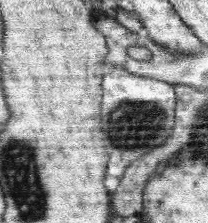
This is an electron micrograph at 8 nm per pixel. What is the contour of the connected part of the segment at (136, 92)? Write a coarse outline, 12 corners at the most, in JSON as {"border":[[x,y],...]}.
{"border":[[111,67],[102,130],[108,172],[162,144],[172,83]]}

